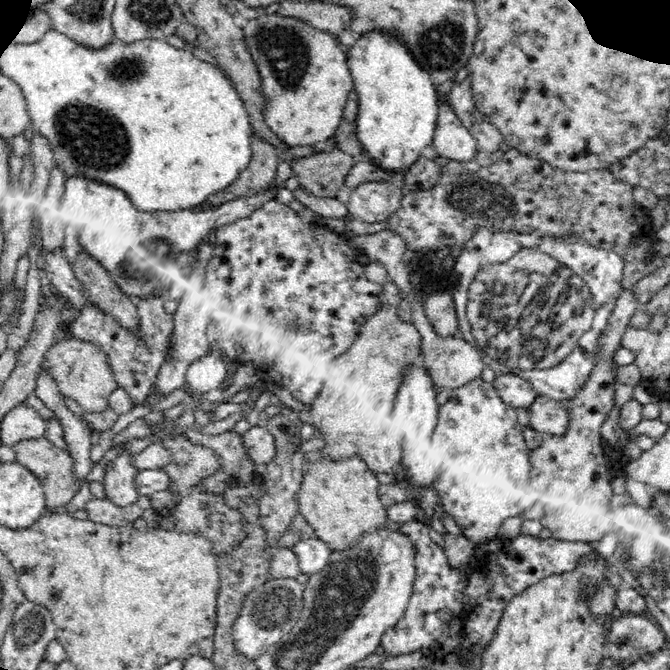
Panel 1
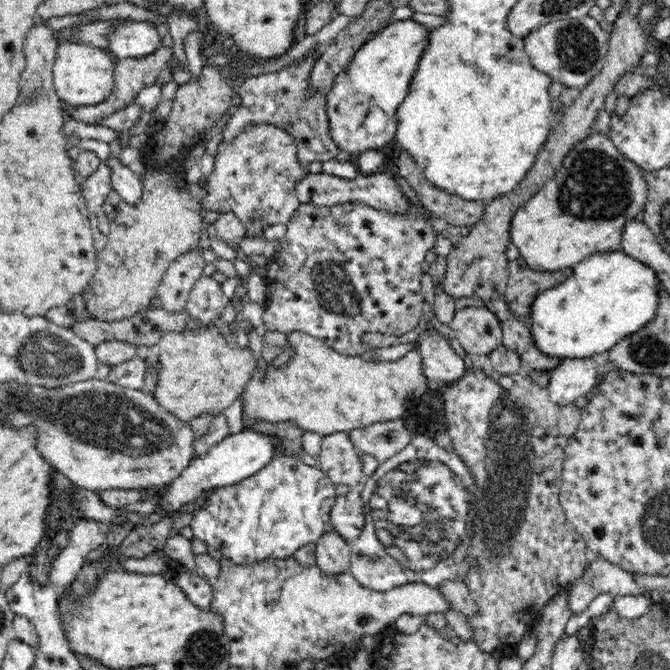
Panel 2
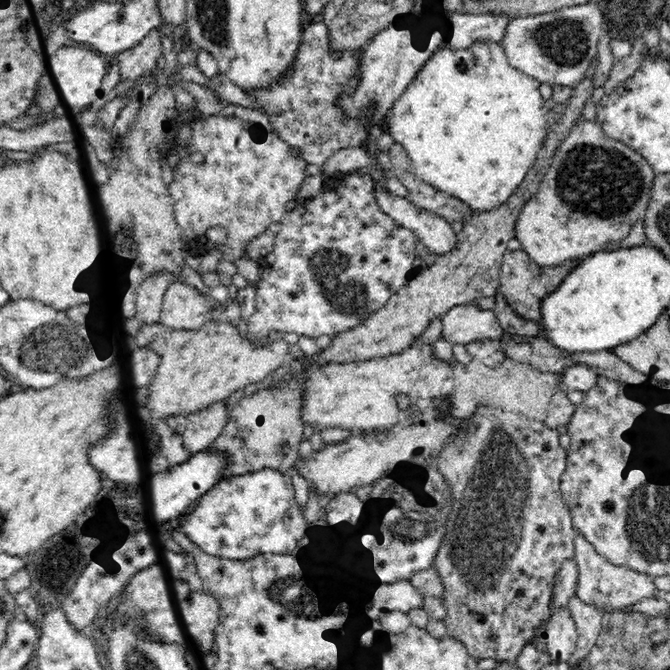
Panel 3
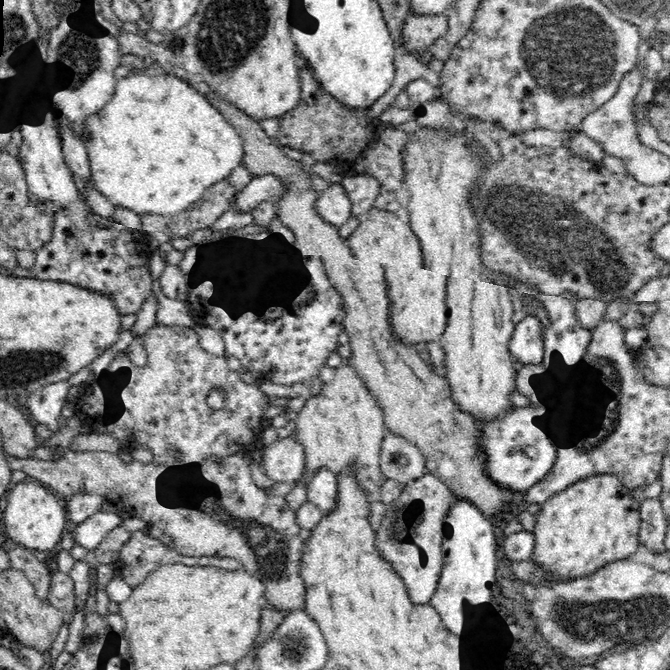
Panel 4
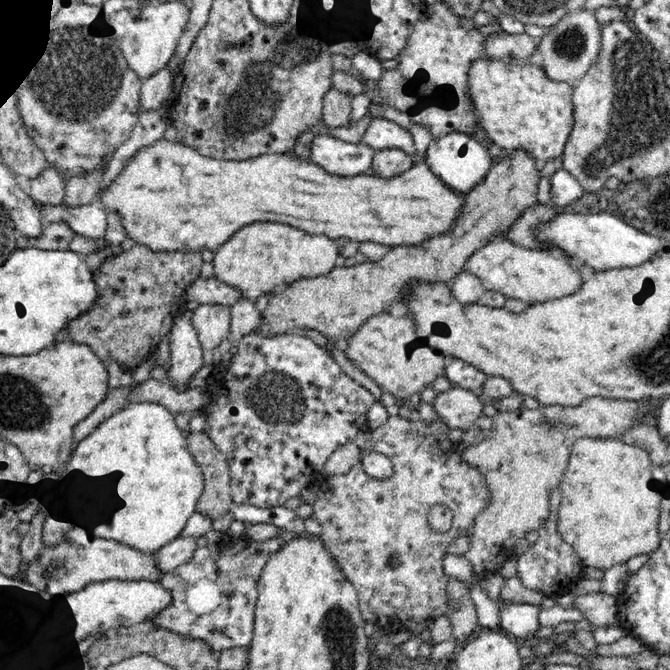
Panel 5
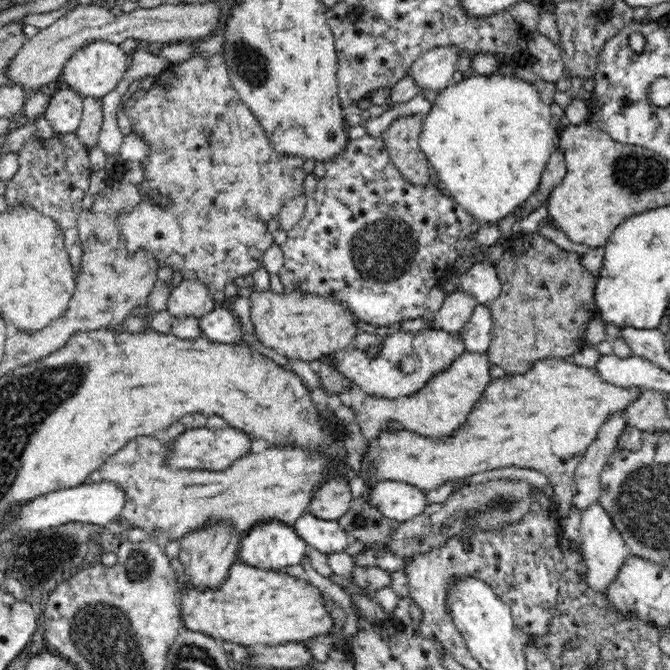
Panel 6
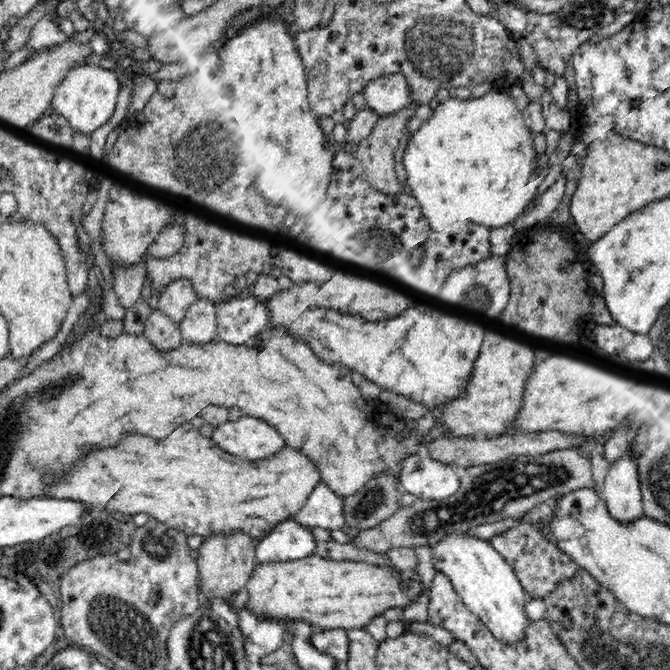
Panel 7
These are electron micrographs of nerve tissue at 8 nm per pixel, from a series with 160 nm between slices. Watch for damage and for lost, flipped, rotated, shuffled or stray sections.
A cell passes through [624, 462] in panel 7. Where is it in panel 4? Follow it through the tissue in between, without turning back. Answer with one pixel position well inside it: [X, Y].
[612, 126]

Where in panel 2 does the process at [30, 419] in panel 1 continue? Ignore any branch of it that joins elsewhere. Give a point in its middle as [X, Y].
[134, 40]

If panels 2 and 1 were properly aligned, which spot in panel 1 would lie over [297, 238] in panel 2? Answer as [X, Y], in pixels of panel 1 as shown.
[238, 339]

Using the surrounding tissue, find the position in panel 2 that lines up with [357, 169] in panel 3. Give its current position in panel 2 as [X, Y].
[364, 167]

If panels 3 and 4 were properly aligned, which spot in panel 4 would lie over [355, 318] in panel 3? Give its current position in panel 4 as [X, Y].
[336, 305]

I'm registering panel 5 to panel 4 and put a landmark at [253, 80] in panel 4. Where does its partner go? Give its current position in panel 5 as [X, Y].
[77, 386]

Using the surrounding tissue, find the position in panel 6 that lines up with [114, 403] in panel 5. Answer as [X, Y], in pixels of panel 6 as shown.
[526, 205]

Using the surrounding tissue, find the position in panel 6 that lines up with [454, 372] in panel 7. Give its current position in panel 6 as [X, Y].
[430, 394]

